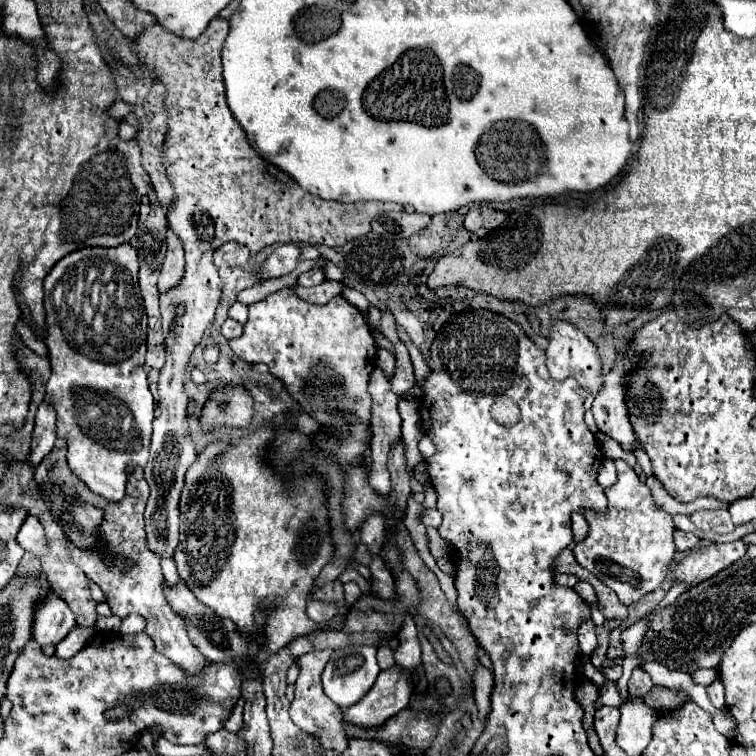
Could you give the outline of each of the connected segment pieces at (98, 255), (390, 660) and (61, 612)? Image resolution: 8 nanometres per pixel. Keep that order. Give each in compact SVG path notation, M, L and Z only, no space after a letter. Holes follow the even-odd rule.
M120 244L118 248L82 248L78 252L64 256L62 260L58 260L56 270L50 270L50 274L44 278L44 310L46 310L46 328L48 328L44 342L50 348L50 362L52 362L52 376L46 384L46 400L52 402L52 406L56 406L58 436L68 440L68 464L70 464L72 472L82 482L86 482L86 486L92 492L104 496L110 502L118 502L124 498L124 486L126 486L126 478L128 478L130 470L134 466L144 468L148 462L148 450L150 450L150 438L152 438L152 420L154 420L154 410L156 410L152 392L148 390L146 372L144 372L148 316L144 310L140 286L138 286L138 254L136 254L136 250L130 244ZM112 428L118 430L116 436L104 436L104 434L110 434Z
M387 646L378 647L377 661L381 670L387 670L395 665L393 652Z
M54 592L38 598L32 616L32 638L44 644L58 644L76 626L76 616L70 606Z

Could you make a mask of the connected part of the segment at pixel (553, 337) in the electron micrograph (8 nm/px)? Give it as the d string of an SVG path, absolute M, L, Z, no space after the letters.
M554 320L550 334L548 334L548 346L544 350L546 354L546 368L554 380L564 380L568 376L576 378L592 396L596 396L604 384L602 376L602 362L596 344L574 324L566 320Z

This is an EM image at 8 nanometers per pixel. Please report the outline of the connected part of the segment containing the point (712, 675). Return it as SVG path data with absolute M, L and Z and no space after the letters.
M700 668L700 670L692 672L692 682L694 684L712 684L716 680L718 680L718 670L704 670L704 668Z

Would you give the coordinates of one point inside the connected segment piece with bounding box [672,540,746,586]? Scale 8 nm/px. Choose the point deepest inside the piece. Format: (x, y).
(698, 565)

